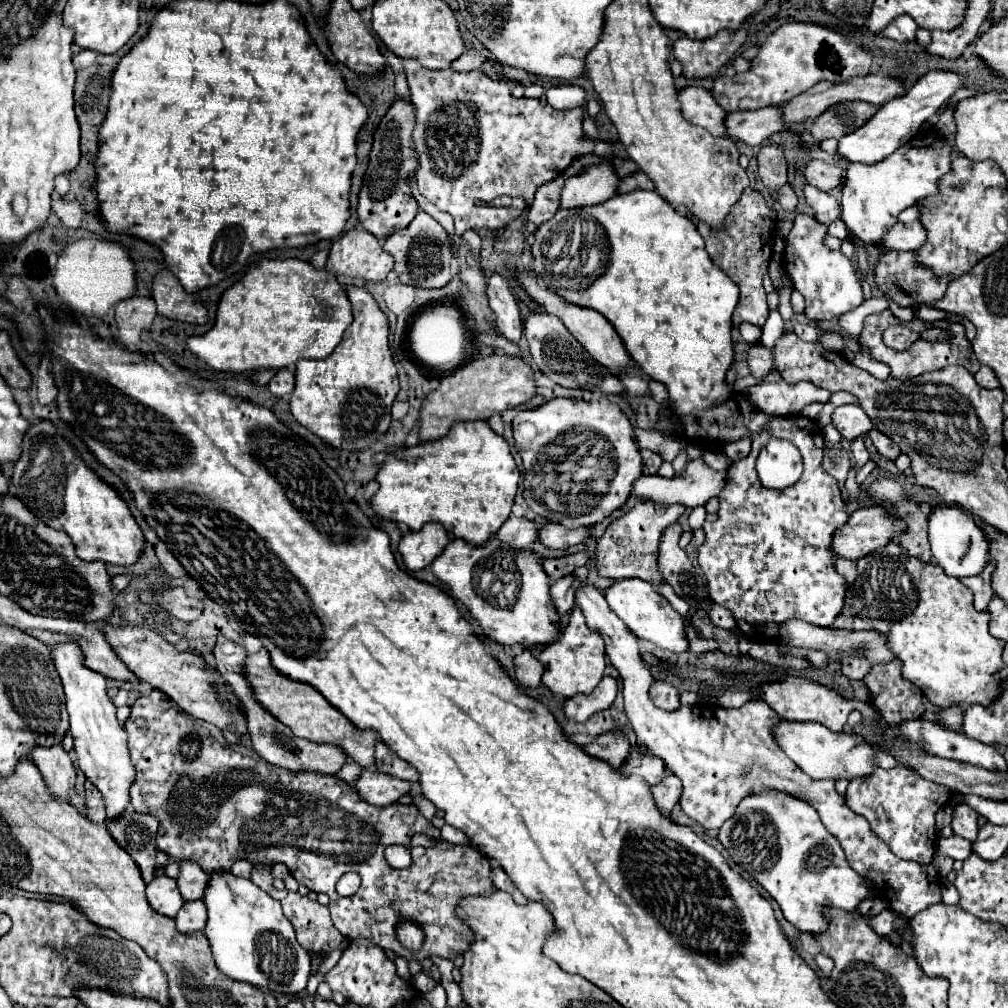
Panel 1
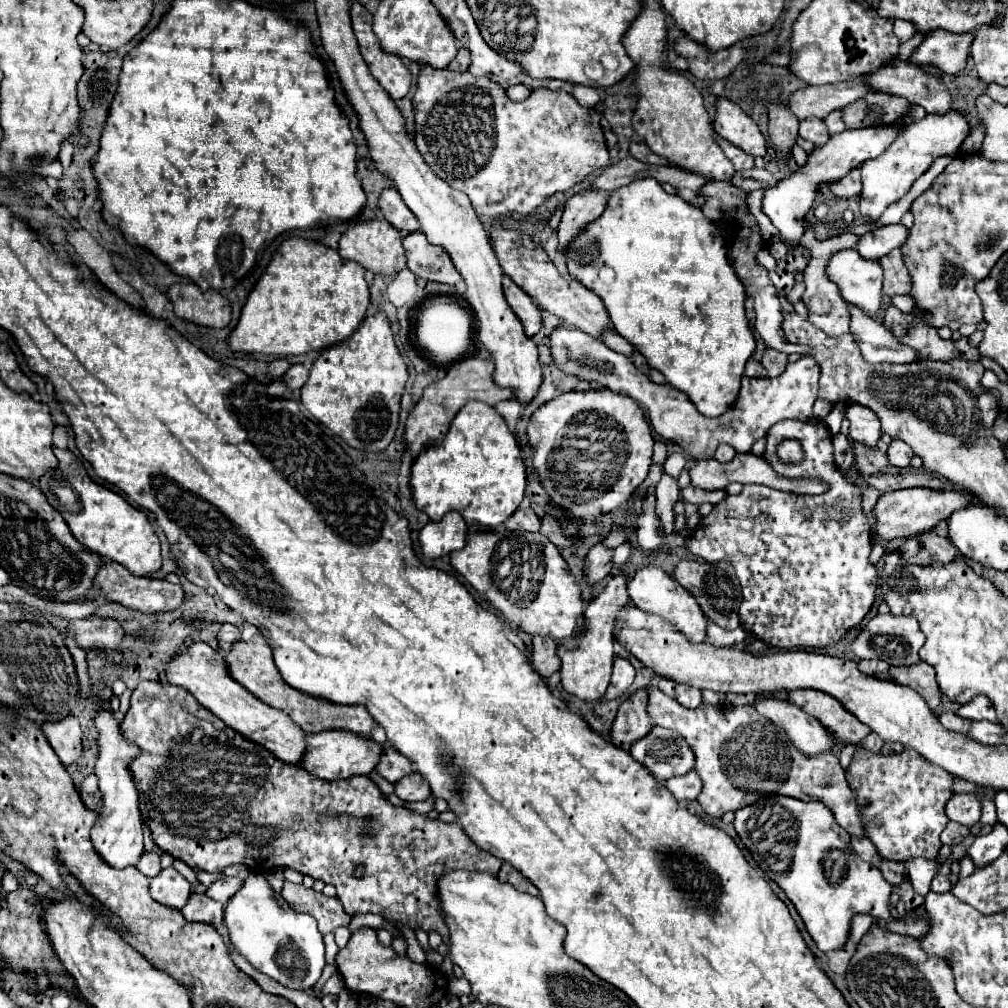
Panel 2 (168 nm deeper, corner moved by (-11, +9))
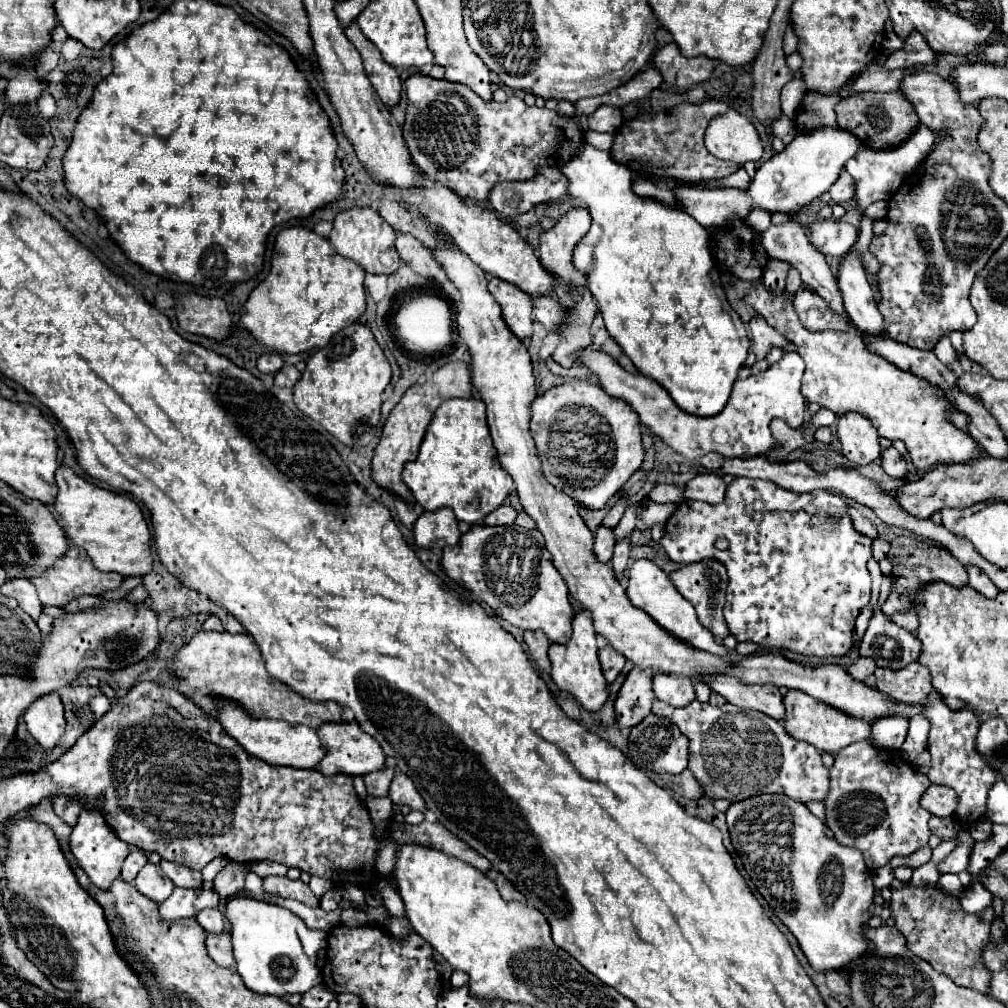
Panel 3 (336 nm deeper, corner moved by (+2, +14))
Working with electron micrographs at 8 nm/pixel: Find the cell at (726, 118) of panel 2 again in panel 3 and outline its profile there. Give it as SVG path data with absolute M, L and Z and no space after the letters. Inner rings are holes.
M731 108L709 122L705 132L705 146L713 156L739 164L747 160L757 162L763 154L755 126L743 114Z

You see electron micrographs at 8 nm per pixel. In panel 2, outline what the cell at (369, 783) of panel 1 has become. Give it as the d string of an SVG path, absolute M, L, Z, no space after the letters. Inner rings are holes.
M412 773L394 785L394 793L402 801L426 801L430 797L430 787L426 787L426 779L422 779L422 775Z

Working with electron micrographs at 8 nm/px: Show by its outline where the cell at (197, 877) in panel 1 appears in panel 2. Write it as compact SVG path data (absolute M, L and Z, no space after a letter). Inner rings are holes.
M222 877L220 881L216 881L214 885L208 887L206 895L226 905L226 903L230 901L230 897L232 897L242 885L244 885L244 881L238 879L238 877Z

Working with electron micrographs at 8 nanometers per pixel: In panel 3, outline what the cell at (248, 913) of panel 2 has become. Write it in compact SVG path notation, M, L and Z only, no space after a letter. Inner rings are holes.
M237 896L225 902L225 918L231 924L231 942L237 972L241 974L249 990L257 994L287 996L307 992L321 982L321 972L317 968L315 954L319 948L327 946L325 930L311 930L291 910L245 896ZM289 962L291 974L279 974L281 968L289 970Z

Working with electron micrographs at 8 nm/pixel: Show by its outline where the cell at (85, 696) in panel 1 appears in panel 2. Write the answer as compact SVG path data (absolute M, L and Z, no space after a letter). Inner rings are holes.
M98 711L94 723L100 735L98 739L100 757L96 761L94 773L98 777L98 787L102 793L104 807L98 813L98 821L94 823L90 837L96 853L102 857L104 863L116 869L126 869L130 865L136 865L144 853L144 845L142 845L144 821L138 809L138 789L136 783L132 783L132 775L128 775L128 763L138 753L138 747L134 747L128 739L122 737L120 723L114 719L112 711Z

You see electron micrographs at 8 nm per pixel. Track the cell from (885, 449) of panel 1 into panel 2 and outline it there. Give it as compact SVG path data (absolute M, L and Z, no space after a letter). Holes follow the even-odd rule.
M894 439L888 447L888 461L890 461L890 465L894 465L898 469L908 467L912 455L914 455L914 451L910 451L910 447L906 447L906 443L902 443L900 439Z

